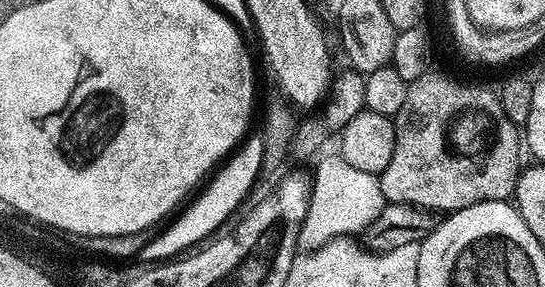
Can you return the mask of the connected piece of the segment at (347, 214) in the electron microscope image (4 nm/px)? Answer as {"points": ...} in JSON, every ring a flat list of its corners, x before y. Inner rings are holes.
{"points":[[339,156,323,157,316,159,317,171,311,174,309,207,297,237,298,247,305,252,317,250,336,238,360,235,387,205,378,175,354,168]]}

